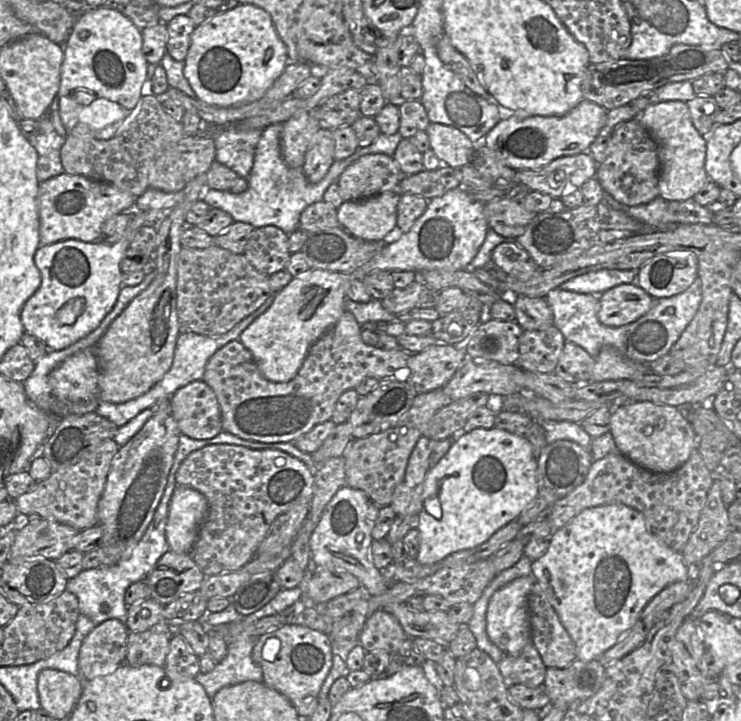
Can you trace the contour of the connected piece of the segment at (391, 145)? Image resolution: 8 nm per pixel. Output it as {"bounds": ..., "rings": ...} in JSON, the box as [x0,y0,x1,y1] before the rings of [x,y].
{"bounds":[202,123,402,234],"rings":[[[276,123],[262,130],[257,143],[252,170],[247,177],[248,188],[240,194],[207,188],[202,199],[211,207],[221,209],[231,215],[234,222],[244,222],[255,228],[276,226],[286,234],[298,230],[299,219],[303,210],[309,205],[323,201],[327,188],[338,182],[343,171],[358,158],[367,154],[385,154],[393,156],[402,139],[399,133],[380,135],[368,147],[358,148],[344,160],[335,160],[325,177],[318,183],[309,183],[302,168],[289,168],[283,161],[280,150],[280,135],[283,123]]]}

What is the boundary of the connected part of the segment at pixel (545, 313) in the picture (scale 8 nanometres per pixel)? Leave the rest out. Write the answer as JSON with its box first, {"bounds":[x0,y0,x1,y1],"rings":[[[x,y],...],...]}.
{"bounds":[512,295,554,330],"rings":[[[526,295],[512,296],[516,322],[526,330],[543,330],[554,325],[553,313],[546,300]]]}

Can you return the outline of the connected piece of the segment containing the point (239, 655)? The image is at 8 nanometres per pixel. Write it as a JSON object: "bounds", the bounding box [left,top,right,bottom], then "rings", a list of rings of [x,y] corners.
{"bounds":[194,635,263,699],"rings":[[[239,635],[227,641],[228,652],[208,673],[198,673],[194,678],[201,684],[210,699],[223,687],[246,681],[263,682],[263,672],[252,660],[256,636]]]}

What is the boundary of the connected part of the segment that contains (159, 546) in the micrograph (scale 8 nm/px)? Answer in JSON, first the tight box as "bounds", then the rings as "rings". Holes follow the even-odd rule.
{"bounds":[66,431,317,625],"rings":[[[222,431],[213,438],[206,440],[192,439],[184,434],[180,434],[178,448],[175,453],[173,465],[168,475],[167,484],[161,498],[161,501],[154,513],[154,517],[144,533],[141,540],[129,552],[129,557],[120,560],[112,566],[99,566],[96,568],[86,569],[81,571],[74,578],[68,579],[66,590],[73,593],[78,599],[80,614],[87,616],[95,625],[102,623],[108,619],[117,619],[126,625],[127,622],[127,609],[125,604],[125,592],[127,588],[133,583],[141,580],[146,580],[148,575],[154,569],[157,561],[170,550],[169,544],[166,539],[166,524],[168,520],[168,511],[173,492],[177,486],[176,473],[185,460],[185,458],[193,451],[199,450],[207,445],[212,444],[231,444],[244,446],[255,450],[279,450],[285,452],[299,460],[301,460],[311,471],[315,472],[317,463],[312,459],[311,454],[299,450],[292,442],[278,442],[278,443],[264,443],[252,440],[242,439],[229,432]],[[106,603],[109,605],[108,612],[101,612],[101,605]]]}

